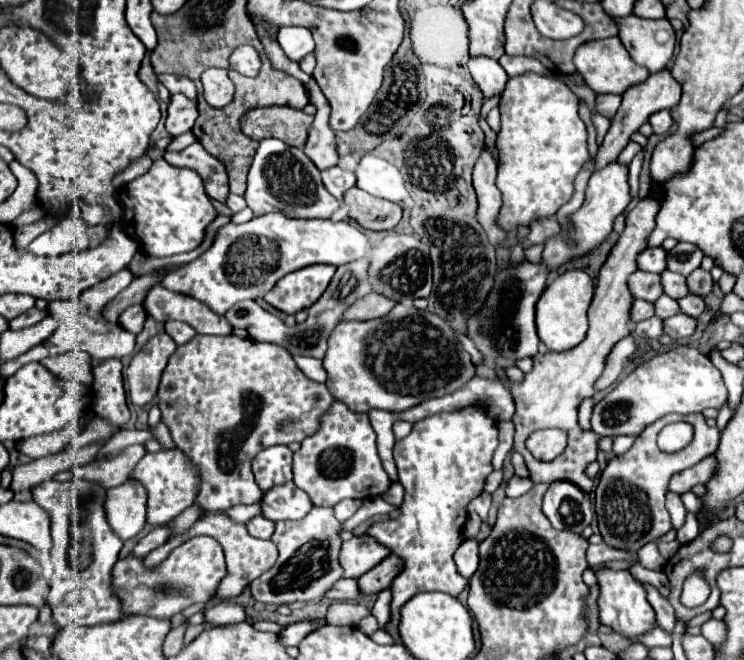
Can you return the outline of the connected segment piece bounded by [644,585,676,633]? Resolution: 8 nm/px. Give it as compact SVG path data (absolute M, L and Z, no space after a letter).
M644 585L644 587L646 587L646 591L648 591L648 603L650 603L652 609L656 611L656 623L658 623L664 631L672 633L672 627L674 627L674 623L676 623L676 615L674 615L672 605L666 603L666 599L660 597L660 593L658 593L652 585Z

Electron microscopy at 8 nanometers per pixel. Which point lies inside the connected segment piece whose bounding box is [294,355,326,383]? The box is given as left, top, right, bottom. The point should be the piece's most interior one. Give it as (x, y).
(313, 368)

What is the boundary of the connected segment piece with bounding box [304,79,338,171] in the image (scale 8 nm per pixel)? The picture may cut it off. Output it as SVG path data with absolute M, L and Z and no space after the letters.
M310 79L306 89L308 89L309 101L316 107L317 112L316 119L310 127L308 141L304 145L304 153L316 163L316 167L320 171L324 171L324 169L330 169L330 167L338 165L336 133L328 123L330 105L314 79Z

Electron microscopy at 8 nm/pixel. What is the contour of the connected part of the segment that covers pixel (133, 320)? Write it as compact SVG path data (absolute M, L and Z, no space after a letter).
M134 305L134 307L128 307L128 309L120 315L120 321L118 321L118 323L120 323L126 331L138 335L138 333L142 331L142 327L144 327L144 321L146 321L146 311L144 307Z

